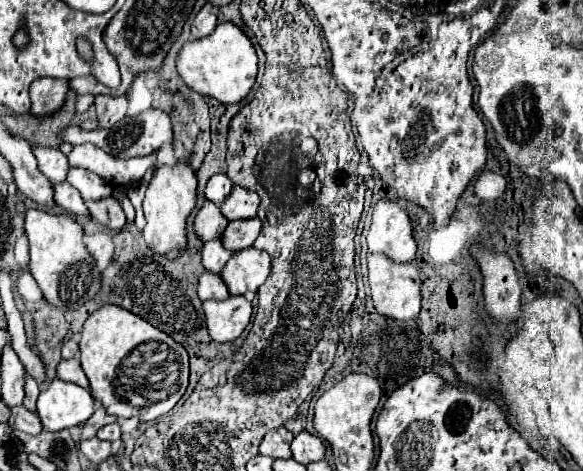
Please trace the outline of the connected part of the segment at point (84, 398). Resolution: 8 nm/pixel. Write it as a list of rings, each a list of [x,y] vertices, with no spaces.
[[[55,378],[41,388],[37,414],[45,430],[65,430],[89,420],[93,414],[93,396],[73,382]]]

